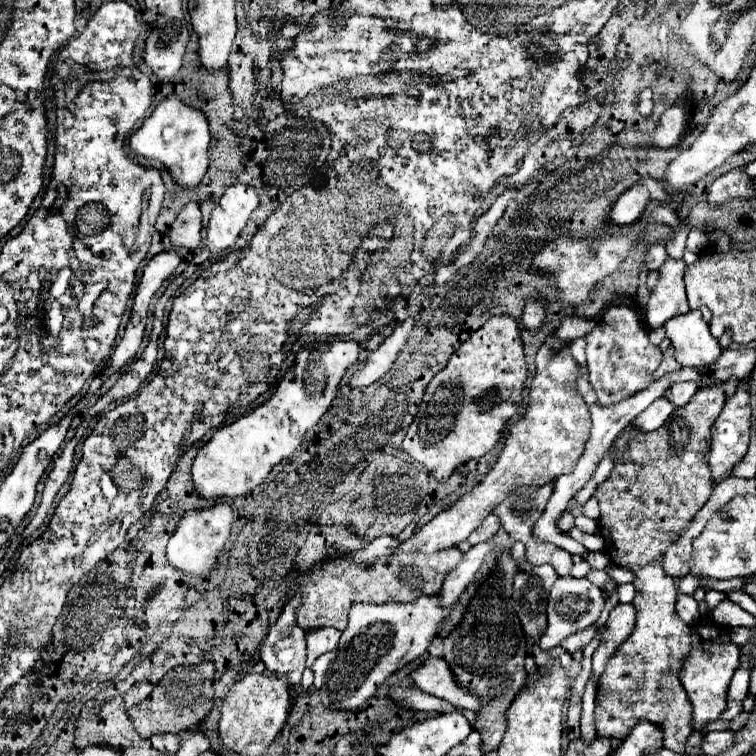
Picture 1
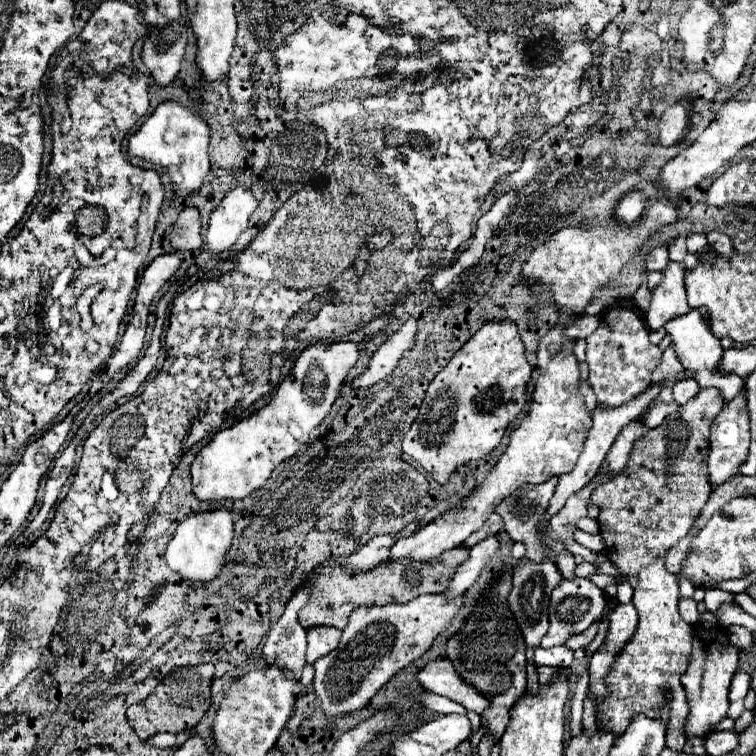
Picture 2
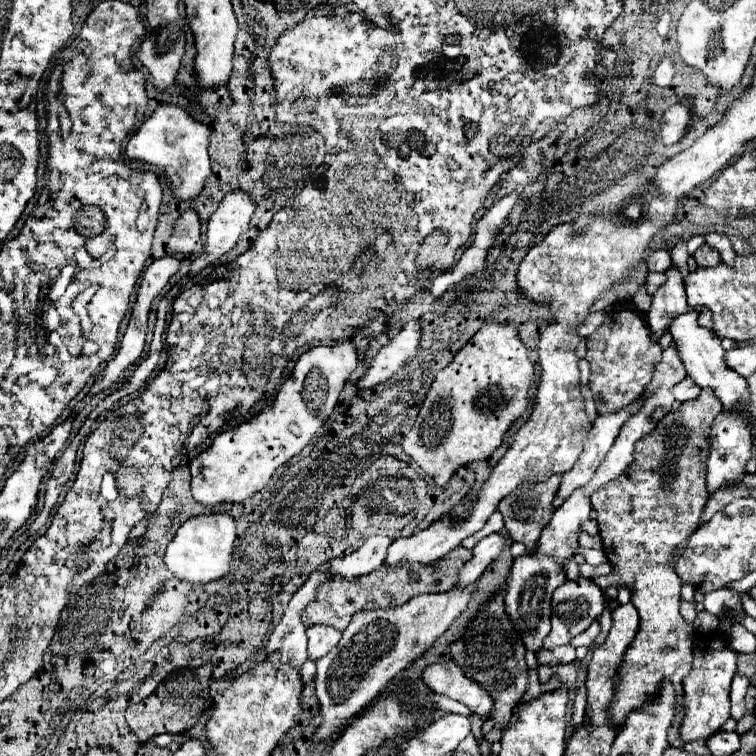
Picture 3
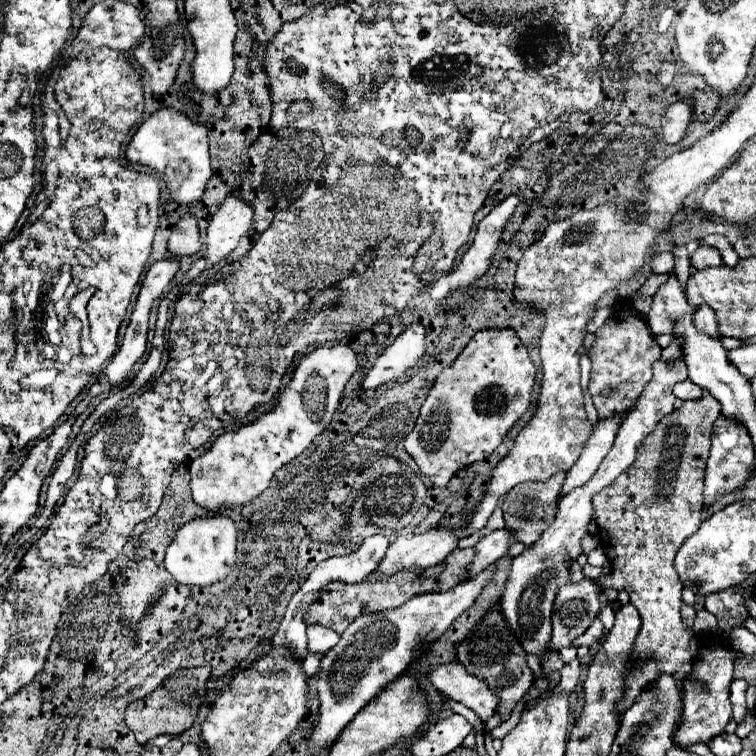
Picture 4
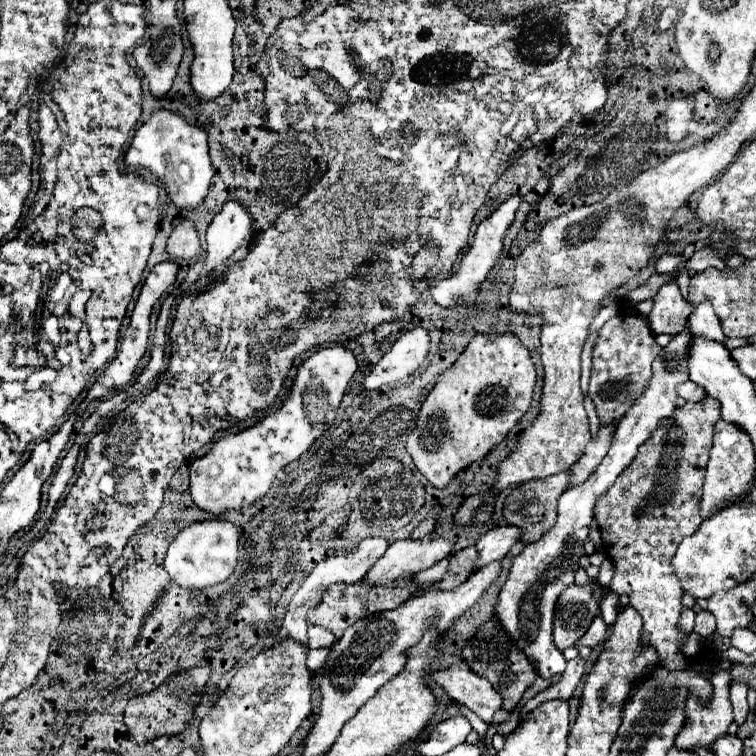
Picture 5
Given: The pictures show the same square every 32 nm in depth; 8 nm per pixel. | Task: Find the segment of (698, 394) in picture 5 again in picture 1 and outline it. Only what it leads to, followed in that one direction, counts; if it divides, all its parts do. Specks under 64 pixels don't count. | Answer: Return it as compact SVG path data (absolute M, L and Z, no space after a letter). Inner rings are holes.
M678 382L670 388L670 392L672 392L672 402L676 406L684 406L698 392L698 384L696 382Z

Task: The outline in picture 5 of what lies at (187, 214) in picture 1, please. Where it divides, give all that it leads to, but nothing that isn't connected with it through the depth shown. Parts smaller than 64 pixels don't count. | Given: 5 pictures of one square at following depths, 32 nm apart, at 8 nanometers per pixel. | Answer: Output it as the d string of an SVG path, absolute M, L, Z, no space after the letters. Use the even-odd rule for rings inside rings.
M184 220L174 228L174 232L168 238L166 252L170 254L170 260L194 260L200 256L200 240L194 230L194 224L190 220Z

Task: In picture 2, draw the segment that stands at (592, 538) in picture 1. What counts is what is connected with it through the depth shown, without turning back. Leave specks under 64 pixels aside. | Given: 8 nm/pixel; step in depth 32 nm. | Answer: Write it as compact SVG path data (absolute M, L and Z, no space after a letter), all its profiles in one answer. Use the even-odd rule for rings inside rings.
M582 530L576 532L576 542L586 546L586 548L590 548L590 550L596 550L596 552L602 552L602 548L604 548L600 534L586 534Z

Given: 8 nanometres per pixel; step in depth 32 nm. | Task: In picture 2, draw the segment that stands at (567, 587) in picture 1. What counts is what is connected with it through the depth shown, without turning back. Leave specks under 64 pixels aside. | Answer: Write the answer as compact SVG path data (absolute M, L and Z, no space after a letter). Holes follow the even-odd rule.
M588 578L562 580L554 588L552 598L550 598L550 630L542 640L542 648L552 648L552 646L558 646L558 644L566 644L568 638L572 638L574 634L584 632L590 624L598 622L604 608L606 608L604 590L600 590Z

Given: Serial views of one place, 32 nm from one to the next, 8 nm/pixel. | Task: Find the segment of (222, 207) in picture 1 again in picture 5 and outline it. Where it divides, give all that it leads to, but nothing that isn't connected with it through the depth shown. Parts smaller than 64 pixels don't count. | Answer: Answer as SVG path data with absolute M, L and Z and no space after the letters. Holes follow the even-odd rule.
M236 202L224 204L222 212L216 214L212 224L208 226L208 232L206 232L208 256L204 260L200 276L208 276L214 268L224 264L236 252L236 248L244 242L244 238L250 236L250 232L252 228L250 228L248 212Z

